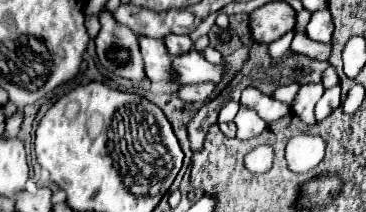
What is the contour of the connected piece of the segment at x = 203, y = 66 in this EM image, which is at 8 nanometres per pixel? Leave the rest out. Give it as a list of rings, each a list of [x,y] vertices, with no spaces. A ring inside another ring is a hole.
[[[195,48],[189,50],[189,54],[171,56],[171,68],[177,74],[177,82],[181,84],[199,84],[199,82],[217,84],[223,76],[223,66],[207,62]]]

